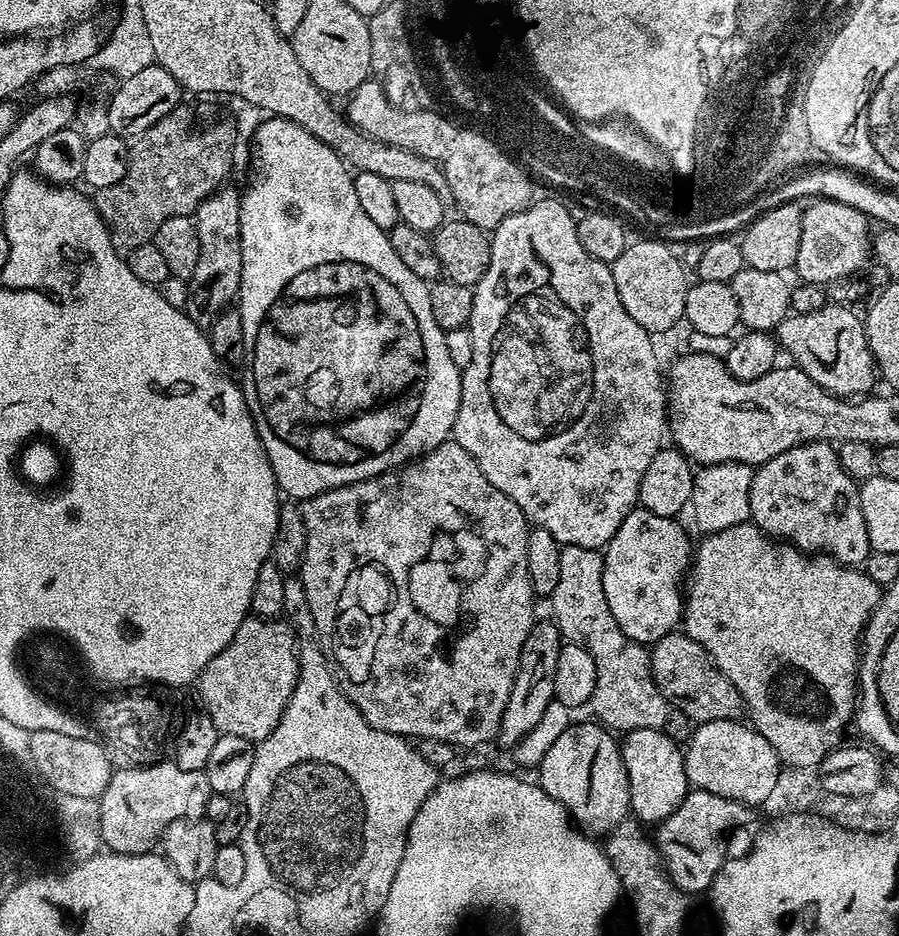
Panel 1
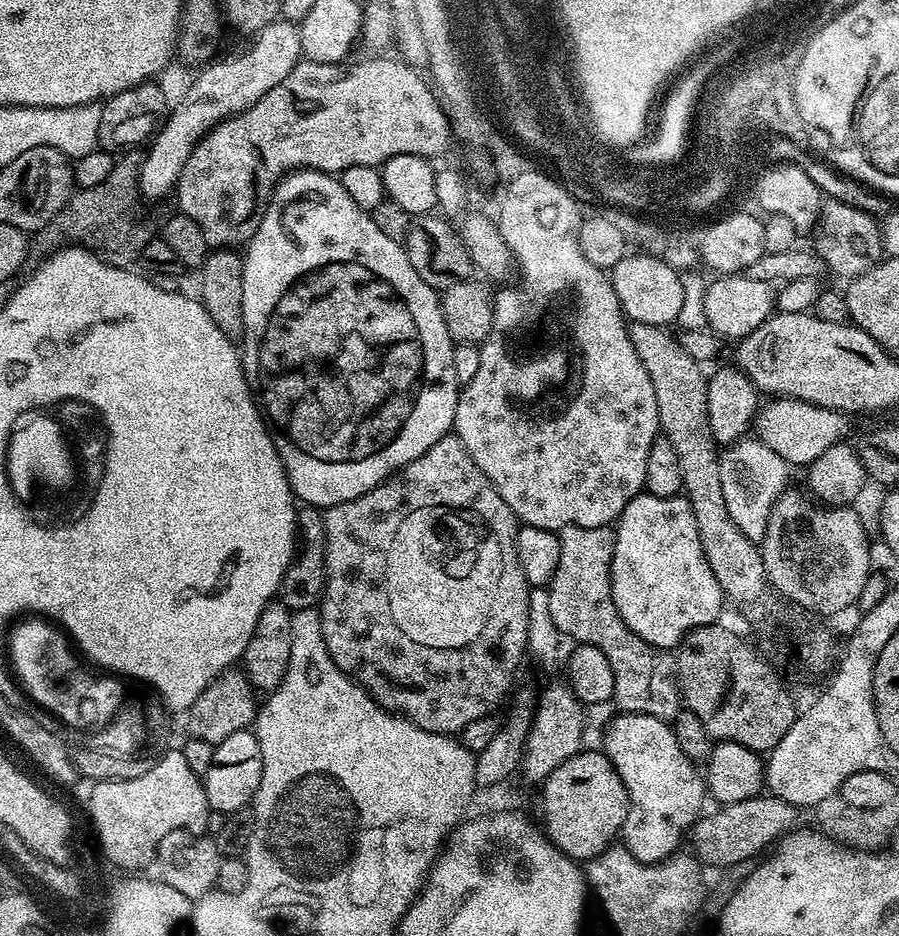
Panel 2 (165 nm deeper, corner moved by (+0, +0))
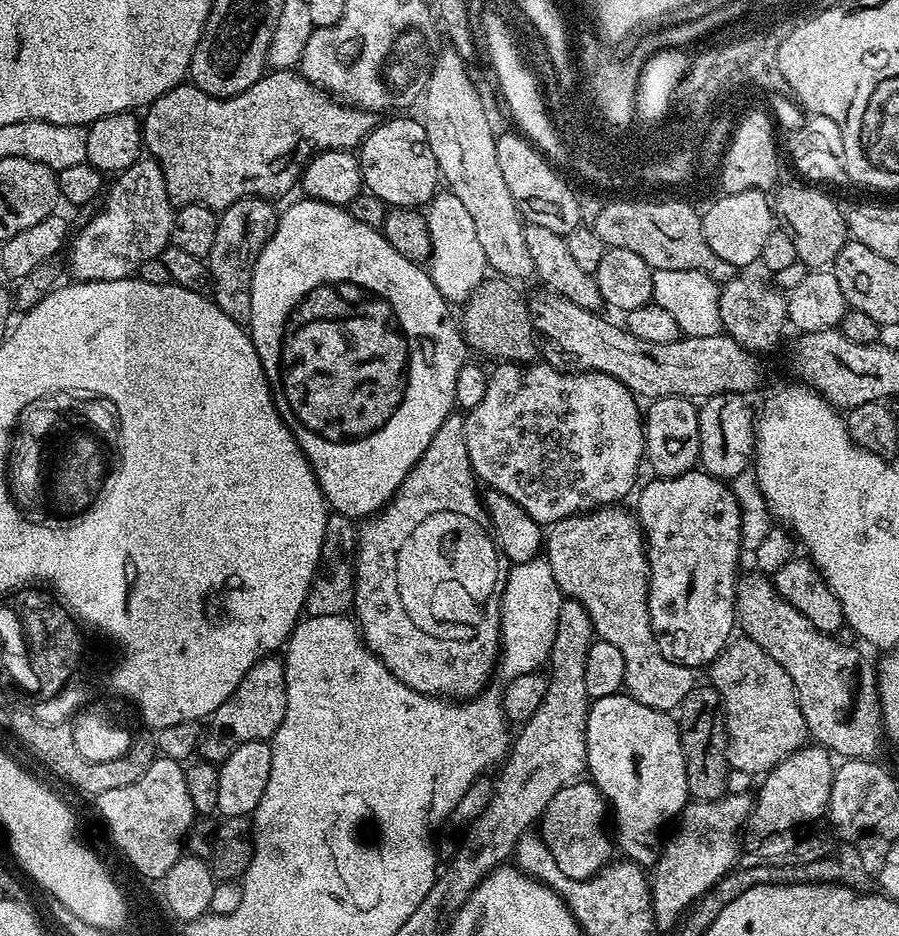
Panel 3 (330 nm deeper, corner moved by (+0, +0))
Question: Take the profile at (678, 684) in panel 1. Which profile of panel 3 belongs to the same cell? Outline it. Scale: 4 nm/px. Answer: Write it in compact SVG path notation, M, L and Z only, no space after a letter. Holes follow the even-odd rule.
M733 639L712 661L710 671L710 684L720 696L724 729L728 731L729 769L756 778L771 772L791 752L805 747L808 727L806 718L802 718L794 682L758 642Z

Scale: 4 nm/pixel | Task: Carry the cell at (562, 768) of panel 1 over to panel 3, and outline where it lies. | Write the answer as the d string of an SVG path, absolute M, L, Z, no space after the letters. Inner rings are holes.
M584 782L568 784L562 790L558 790L554 798L550 798L550 806L546 806L544 815L538 821L538 832L546 842L550 854L554 854L558 870L562 870L566 878L588 880L597 872L601 872L613 859L614 844L609 833L608 836L604 833L604 816L606 820L604 796L596 789L595 784L580 783Z

